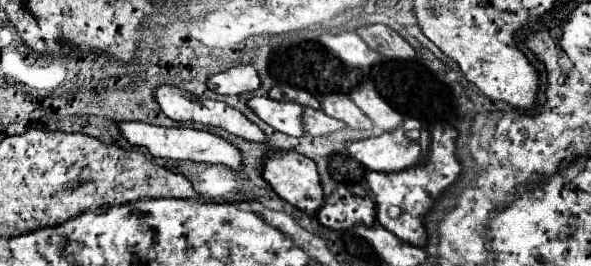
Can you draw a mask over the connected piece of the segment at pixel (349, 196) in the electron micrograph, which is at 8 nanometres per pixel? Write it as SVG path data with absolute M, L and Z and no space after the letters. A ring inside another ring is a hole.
M339 185L335 193L325 197L323 207L317 211L317 221L329 229L349 229L353 225L375 223L375 203L369 193L357 185Z

